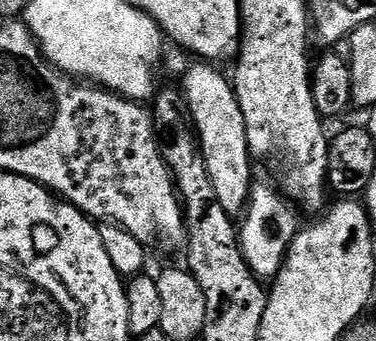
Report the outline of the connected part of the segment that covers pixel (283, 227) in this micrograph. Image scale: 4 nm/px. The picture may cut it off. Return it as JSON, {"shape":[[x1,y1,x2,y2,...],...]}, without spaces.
{"shape":[[258,180,250,187,250,204,240,222,240,241,246,263,258,279,273,280,280,272,288,248,300,229,297,213,295,203,272,183]]}

